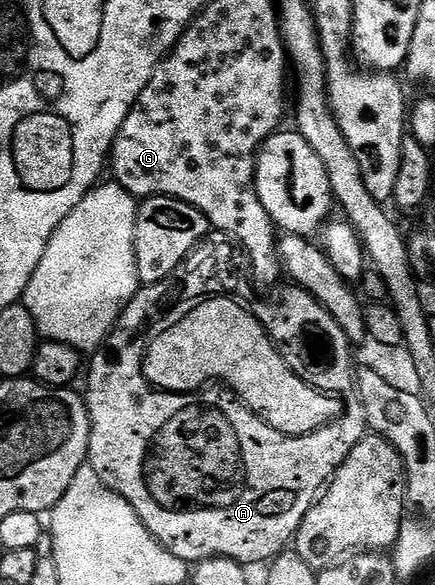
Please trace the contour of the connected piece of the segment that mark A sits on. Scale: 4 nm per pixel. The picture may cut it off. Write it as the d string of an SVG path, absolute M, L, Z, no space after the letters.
M118 324L109 332L105 343L92 353L93 365L90 368L88 365L87 368L89 381L86 382L85 388L83 387L85 404L89 408L88 467L93 468L95 474L99 474L99 478L111 491L118 492L130 504L139 514L143 524L147 526L149 533L166 550L190 565L196 566L202 560L210 560L220 556L228 560L238 560L243 566L261 563L264 565L266 562L272 562L280 552L286 551L294 543L303 518L307 518L313 505L321 499L327 485L332 481L334 474L341 469L343 462L351 454L351 450L355 450L355 446L359 446L359 442L364 440L369 432L367 410L363 410L361 397L356 394L350 395L350 400L344 401L341 416L332 420L327 426L323 426L311 434L285 436L267 422L259 419L234 392L224 386L206 386L196 392L162 392L160 388L153 387L146 378L144 358L143 345L139 344L127 330L121 330Z

